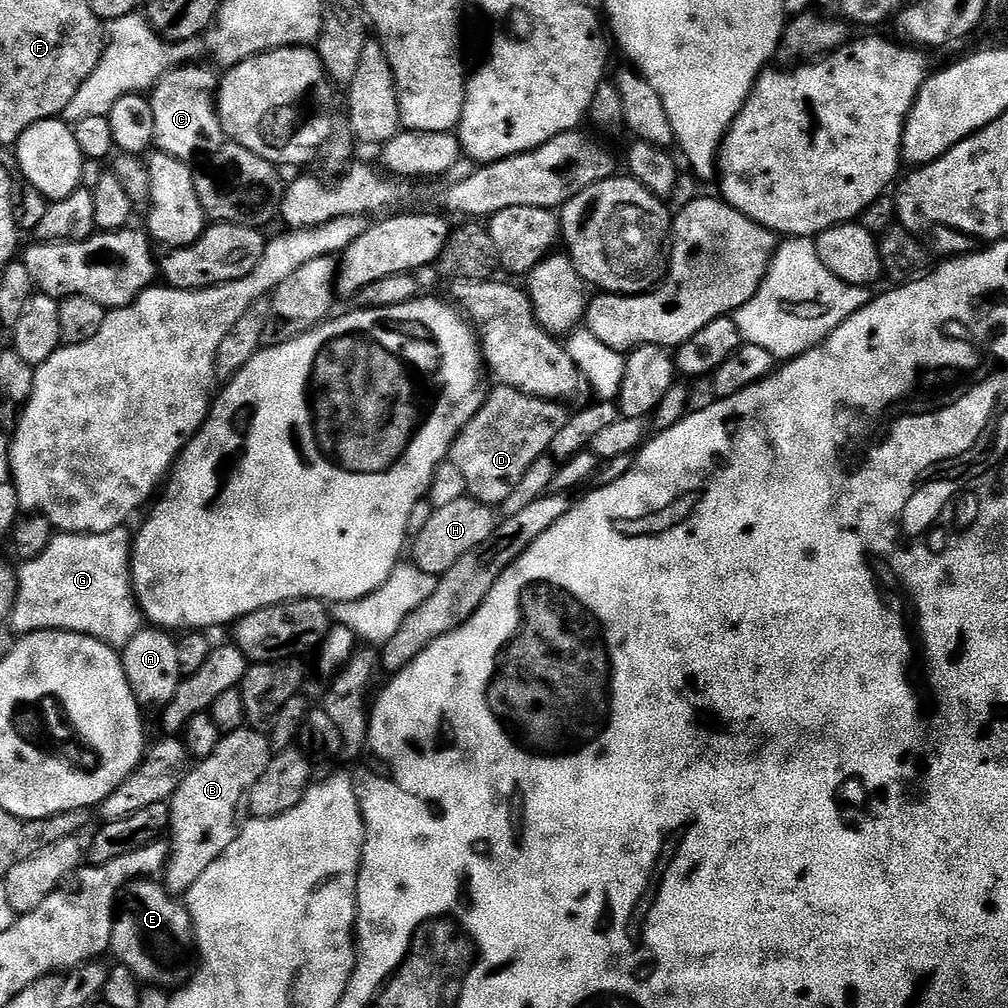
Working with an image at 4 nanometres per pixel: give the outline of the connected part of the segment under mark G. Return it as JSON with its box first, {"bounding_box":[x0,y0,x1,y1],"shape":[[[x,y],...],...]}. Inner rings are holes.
{"bounding_box":[10,527,142,650],"shape":[[[127,527],[102,534],[60,532],[37,560],[19,565],[18,594],[10,625],[16,634],[77,632],[122,650],[142,627],[142,613],[132,588],[133,533]]]}

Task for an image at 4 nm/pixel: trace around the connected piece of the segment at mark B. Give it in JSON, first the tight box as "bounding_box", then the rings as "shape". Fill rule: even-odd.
{"bounding_box":[162,726,274,897],"shape":[[[247,726],[221,735],[218,750],[210,758],[199,761],[173,794],[170,807],[170,851],[168,867],[162,873],[162,883],[173,896],[183,897],[215,860],[236,840],[236,815],[258,782],[261,771],[270,766],[274,755],[273,741],[263,732]]]}

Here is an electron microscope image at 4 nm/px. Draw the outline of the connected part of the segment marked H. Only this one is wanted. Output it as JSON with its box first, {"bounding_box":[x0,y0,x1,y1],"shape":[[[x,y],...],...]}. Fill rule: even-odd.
{"bounding_box":[411,494,498,578],"shape":[[[467,494],[458,502],[450,502],[450,506],[435,509],[422,534],[411,541],[411,563],[416,564],[418,570],[426,570],[426,574],[434,574],[437,578],[444,576],[446,570],[450,570],[450,566],[458,562],[458,558],[470,554],[496,533],[498,516],[492,512],[495,511],[489,505],[483,504],[481,500],[474,500]]]}

